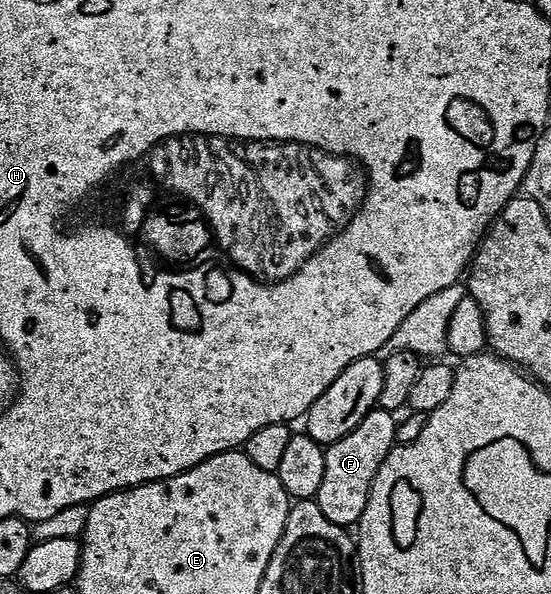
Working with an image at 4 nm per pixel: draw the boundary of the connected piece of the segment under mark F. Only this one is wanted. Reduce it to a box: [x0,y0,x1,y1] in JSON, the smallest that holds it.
[315,406,398,530]

